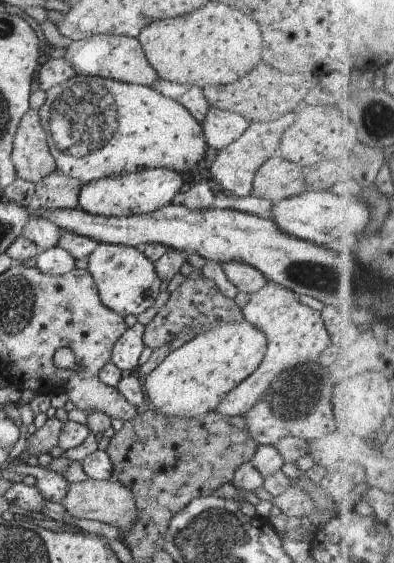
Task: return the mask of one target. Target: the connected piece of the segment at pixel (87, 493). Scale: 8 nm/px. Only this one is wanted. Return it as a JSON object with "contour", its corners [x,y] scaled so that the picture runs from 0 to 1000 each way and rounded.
{"contour":[[[226,851],[213,856],[178,858],[168,885],[155,892],[157,899],[173,906],[173,913],[188,920],[213,920],[249,924],[279,931],[312,950],[325,948],[350,924],[350,902],[340,895],[338,876],[330,867],[302,854]]]}

